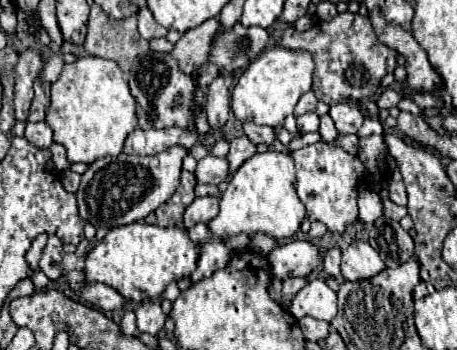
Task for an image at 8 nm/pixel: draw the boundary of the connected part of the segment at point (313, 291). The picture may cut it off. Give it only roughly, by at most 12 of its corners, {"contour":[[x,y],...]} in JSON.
{"contour":[[322,279],[306,283],[290,313],[332,321],[336,293]]}

